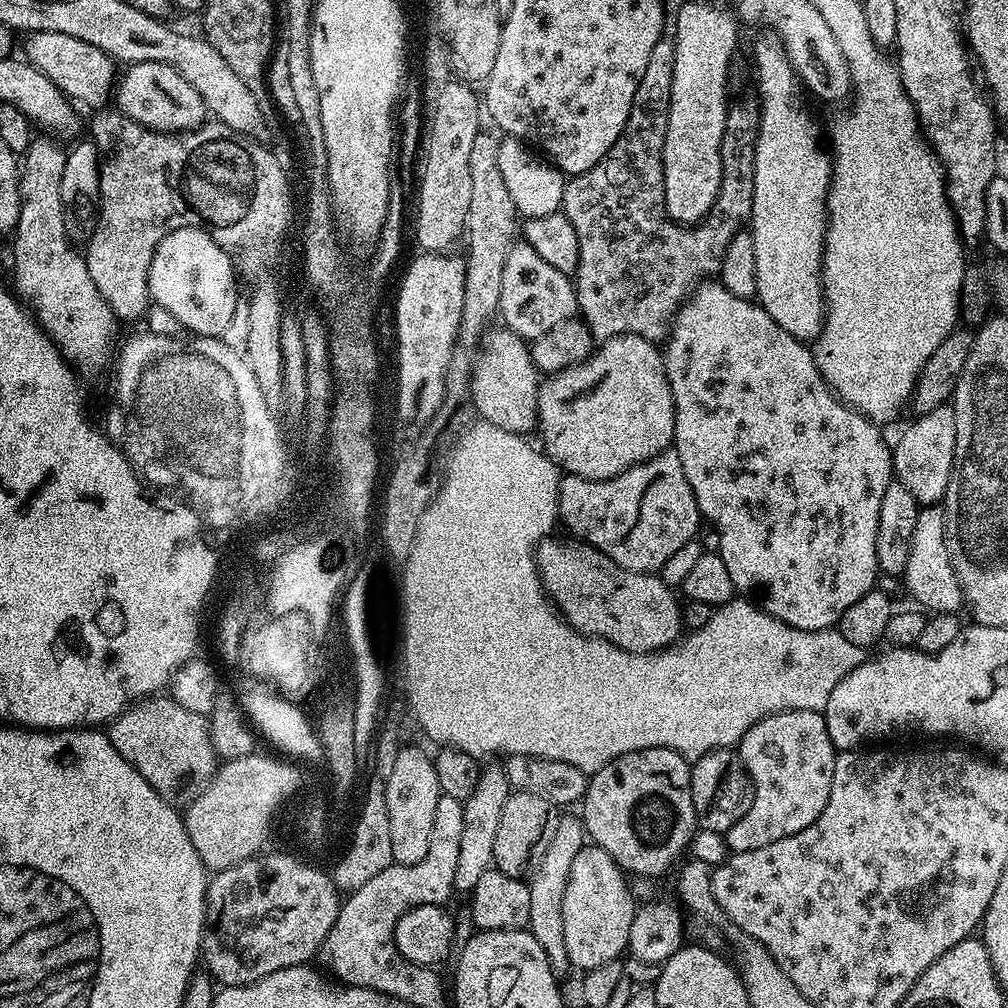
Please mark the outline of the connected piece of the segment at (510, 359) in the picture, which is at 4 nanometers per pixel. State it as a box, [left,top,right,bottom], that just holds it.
[472,326,542,434]

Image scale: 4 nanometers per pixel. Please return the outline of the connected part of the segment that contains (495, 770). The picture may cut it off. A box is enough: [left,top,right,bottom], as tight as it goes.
[454,763,510,894]

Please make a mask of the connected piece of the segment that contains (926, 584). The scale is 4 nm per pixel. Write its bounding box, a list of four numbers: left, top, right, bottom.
[902,507,965,613]

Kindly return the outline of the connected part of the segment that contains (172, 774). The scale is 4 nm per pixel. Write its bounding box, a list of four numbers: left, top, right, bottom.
[106,694,218,806]

